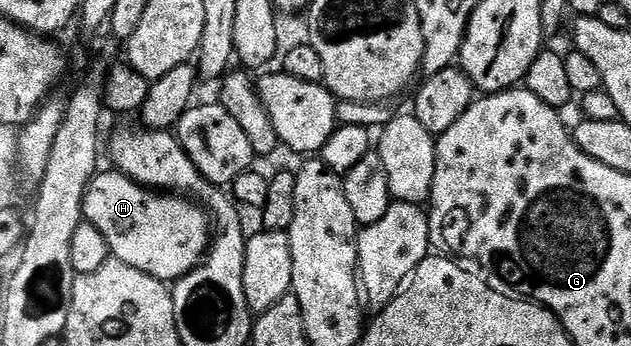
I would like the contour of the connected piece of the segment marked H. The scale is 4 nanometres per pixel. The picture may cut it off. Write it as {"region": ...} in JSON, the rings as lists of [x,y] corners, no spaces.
{"region":[[[109,168],[109,171],[98,172],[85,193],[83,200],[84,221],[95,224],[99,232],[103,232],[109,245],[109,253],[123,264],[131,264],[131,268],[139,268],[139,272],[147,272],[147,276],[155,276],[159,281],[172,284],[177,279],[189,274],[201,265],[211,245],[211,219],[196,201],[173,192],[158,192],[148,186],[140,186],[126,174]]]}

